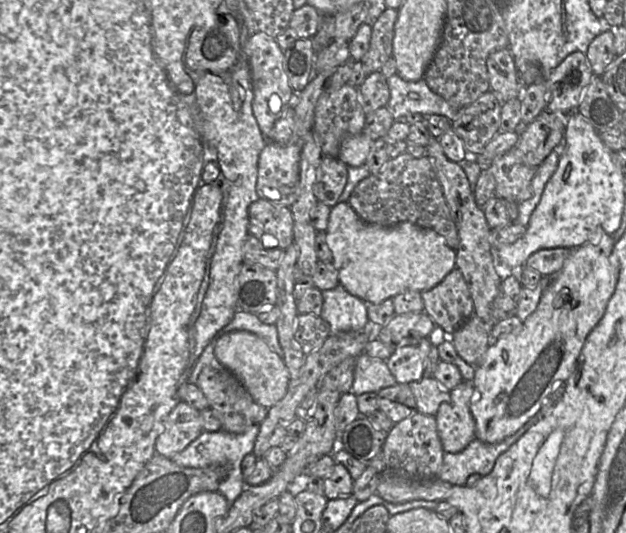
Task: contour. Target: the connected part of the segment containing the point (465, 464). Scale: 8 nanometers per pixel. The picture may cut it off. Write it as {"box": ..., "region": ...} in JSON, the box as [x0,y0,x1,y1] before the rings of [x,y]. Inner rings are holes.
{"box":[437,396,556,485],"region":[[[548,396],[541,409],[514,434],[498,443],[485,443],[474,438],[465,449],[458,453],[443,453],[443,464],[437,478],[452,485],[465,485],[471,474],[487,475],[494,467],[496,459],[515,443],[532,425],[550,412],[556,400]]]}

